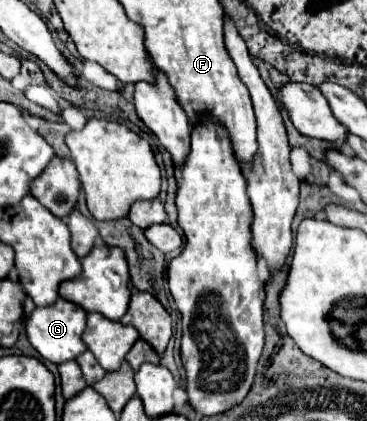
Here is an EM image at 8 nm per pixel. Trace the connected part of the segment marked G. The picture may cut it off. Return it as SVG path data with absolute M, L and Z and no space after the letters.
M62 297L56 299L56 303L48 307L36 307L32 315L26 321L26 335L30 345L46 359L52 363L64 363L70 359L76 359L86 351L86 345L82 341L82 331L86 327L86 311L78 307L76 303L64 301Z

